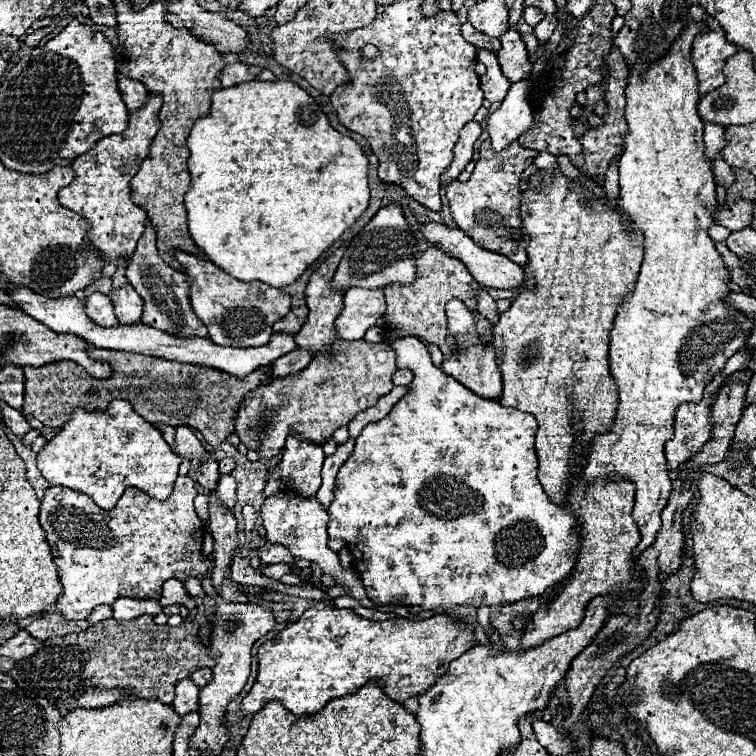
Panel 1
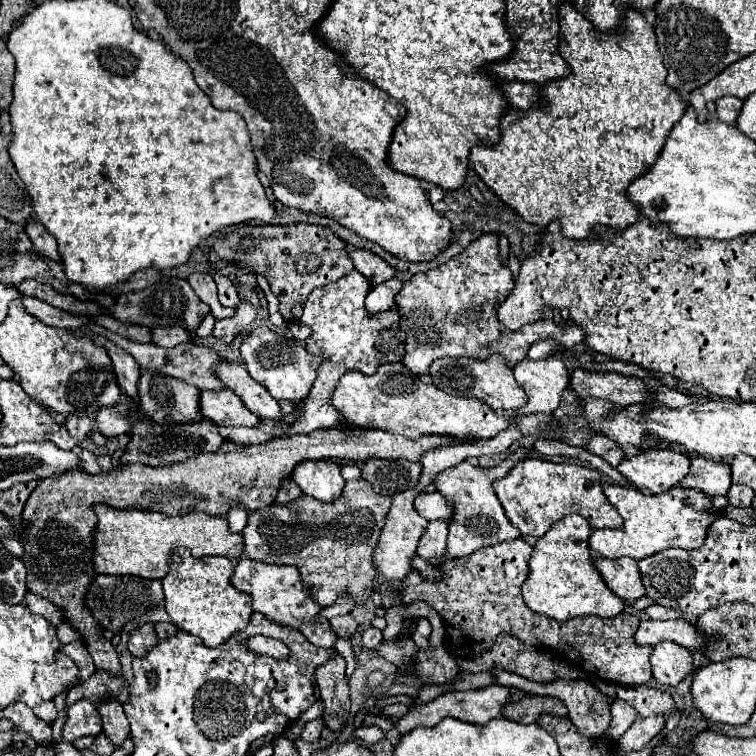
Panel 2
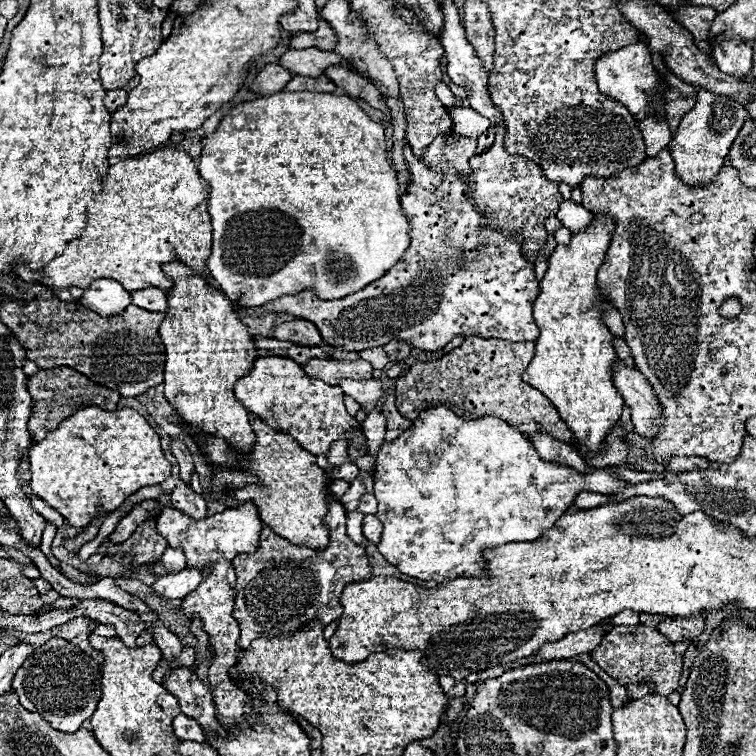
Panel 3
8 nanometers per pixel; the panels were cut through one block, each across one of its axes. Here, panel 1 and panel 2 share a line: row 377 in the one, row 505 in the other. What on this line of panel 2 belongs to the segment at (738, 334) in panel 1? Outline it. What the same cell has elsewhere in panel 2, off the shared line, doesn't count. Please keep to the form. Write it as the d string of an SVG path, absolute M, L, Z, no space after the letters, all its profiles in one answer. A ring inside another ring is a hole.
M608 484L604 486L604 494L614 504L618 514L624 518L624 528L622 530L594 530L590 536L590 548L598 552L604 558L622 558L630 556L634 560L642 560L646 556L652 556L660 550L666 548L698 548L706 540L708 526L724 516L724 510L716 508L712 504L712 498L702 494L700 490L694 488L682 488L682 486L672 486L670 490L650 496L642 494L634 486L626 484Z

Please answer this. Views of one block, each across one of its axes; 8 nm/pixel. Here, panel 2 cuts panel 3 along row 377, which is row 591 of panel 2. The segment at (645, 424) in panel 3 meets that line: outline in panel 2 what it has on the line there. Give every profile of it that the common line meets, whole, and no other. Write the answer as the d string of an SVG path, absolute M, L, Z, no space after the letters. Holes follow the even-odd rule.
M598 556L598 558L594 558L594 566L602 574L606 586L622 600L636 600L636 598L644 596L644 586L640 580L636 560L632 560L632 558L606 560L606 558Z

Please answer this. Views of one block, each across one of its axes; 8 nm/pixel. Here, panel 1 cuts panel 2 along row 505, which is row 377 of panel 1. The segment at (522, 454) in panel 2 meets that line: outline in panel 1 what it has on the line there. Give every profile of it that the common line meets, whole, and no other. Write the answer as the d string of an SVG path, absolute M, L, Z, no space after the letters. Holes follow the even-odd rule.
M492 342L444 358L442 370L482 398L498 398L502 394L502 376Z

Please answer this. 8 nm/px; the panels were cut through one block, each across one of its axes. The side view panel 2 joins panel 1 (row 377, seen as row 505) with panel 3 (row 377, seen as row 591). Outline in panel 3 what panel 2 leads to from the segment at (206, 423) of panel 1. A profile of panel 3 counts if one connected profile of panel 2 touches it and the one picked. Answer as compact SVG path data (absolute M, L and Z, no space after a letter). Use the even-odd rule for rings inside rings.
M68 366L38 370L34 376L28 378L28 392L30 392L32 404L34 404L34 412L28 420L28 430L34 440L42 440L48 432L58 428L62 420L66 420L68 416L72 416L74 412L78 412L82 408L98 406L104 410L116 410L116 404L120 400L118 392L104 388L100 384L94 384L92 380L88 380L86 376L82 376L80 372L76 372L74 368L68 368Z

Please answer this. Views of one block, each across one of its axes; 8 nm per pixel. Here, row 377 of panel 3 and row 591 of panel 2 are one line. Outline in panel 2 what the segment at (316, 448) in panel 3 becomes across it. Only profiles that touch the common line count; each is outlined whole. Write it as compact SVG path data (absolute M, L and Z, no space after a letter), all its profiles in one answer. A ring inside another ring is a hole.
M242 556L236 564L236 568L234 568L232 586L252 596L252 610L254 612L262 612L274 622L282 622L282 624L298 628L310 640L310 644L314 644L318 648L332 648L334 646L336 634L332 632L328 620L310 624L310 620L314 620L318 616L318 610L322 610L322 606L318 606L312 600L308 588L302 584L298 568L266 564L266 562L254 562L252 558Z

